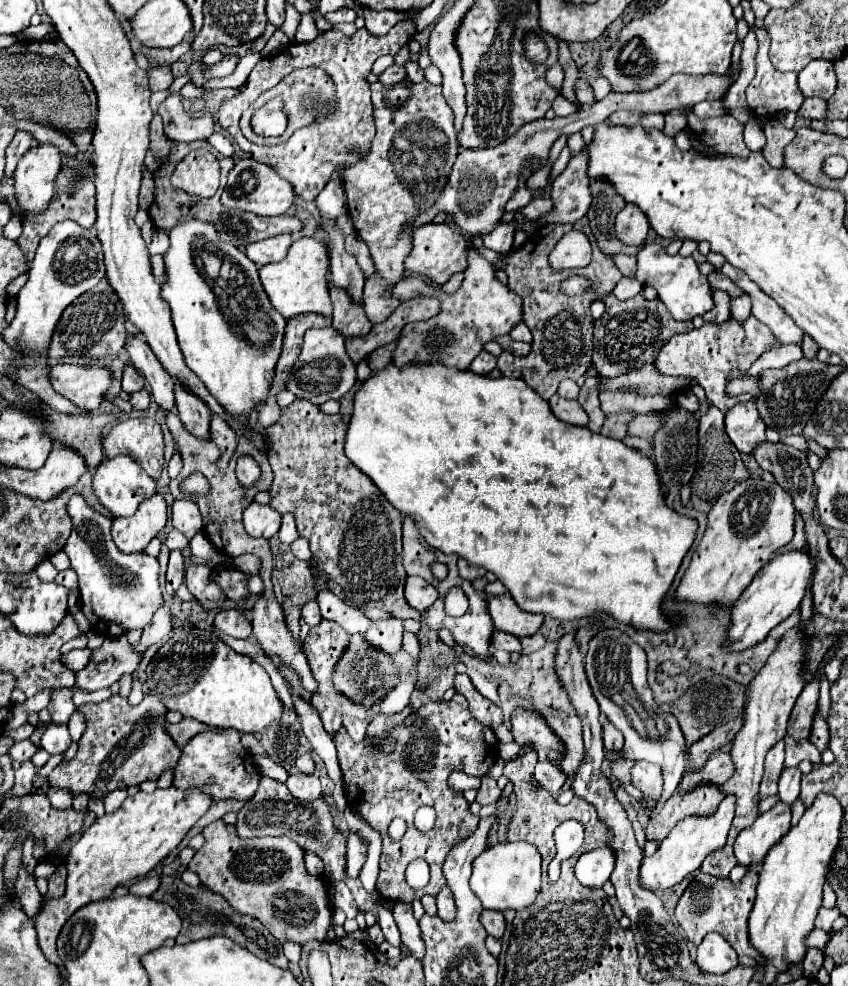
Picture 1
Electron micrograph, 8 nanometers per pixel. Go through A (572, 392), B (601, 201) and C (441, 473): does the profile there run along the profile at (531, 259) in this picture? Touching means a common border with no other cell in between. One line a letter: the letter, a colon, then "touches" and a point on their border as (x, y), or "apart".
A: touches (562, 380)
B: touches (596, 237)
C: touches (527, 384)

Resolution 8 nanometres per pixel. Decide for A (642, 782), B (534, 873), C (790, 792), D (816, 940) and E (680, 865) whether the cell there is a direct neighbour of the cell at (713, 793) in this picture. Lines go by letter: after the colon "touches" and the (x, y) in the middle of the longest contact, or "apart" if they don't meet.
A: touches (653, 811)
B: apart
C: apart
D: apart
E: touches (694, 814)

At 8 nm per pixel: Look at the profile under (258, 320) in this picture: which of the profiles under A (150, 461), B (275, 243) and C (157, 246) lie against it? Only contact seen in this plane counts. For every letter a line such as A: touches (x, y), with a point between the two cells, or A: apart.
A: apart
B: touches (251, 259)
C: touches (169, 244)

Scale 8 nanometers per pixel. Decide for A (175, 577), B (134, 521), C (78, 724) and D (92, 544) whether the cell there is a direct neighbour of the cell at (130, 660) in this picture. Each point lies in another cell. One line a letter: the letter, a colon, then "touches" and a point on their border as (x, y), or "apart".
A: apart
B: apart
C: apart
D: touches (116, 636)

